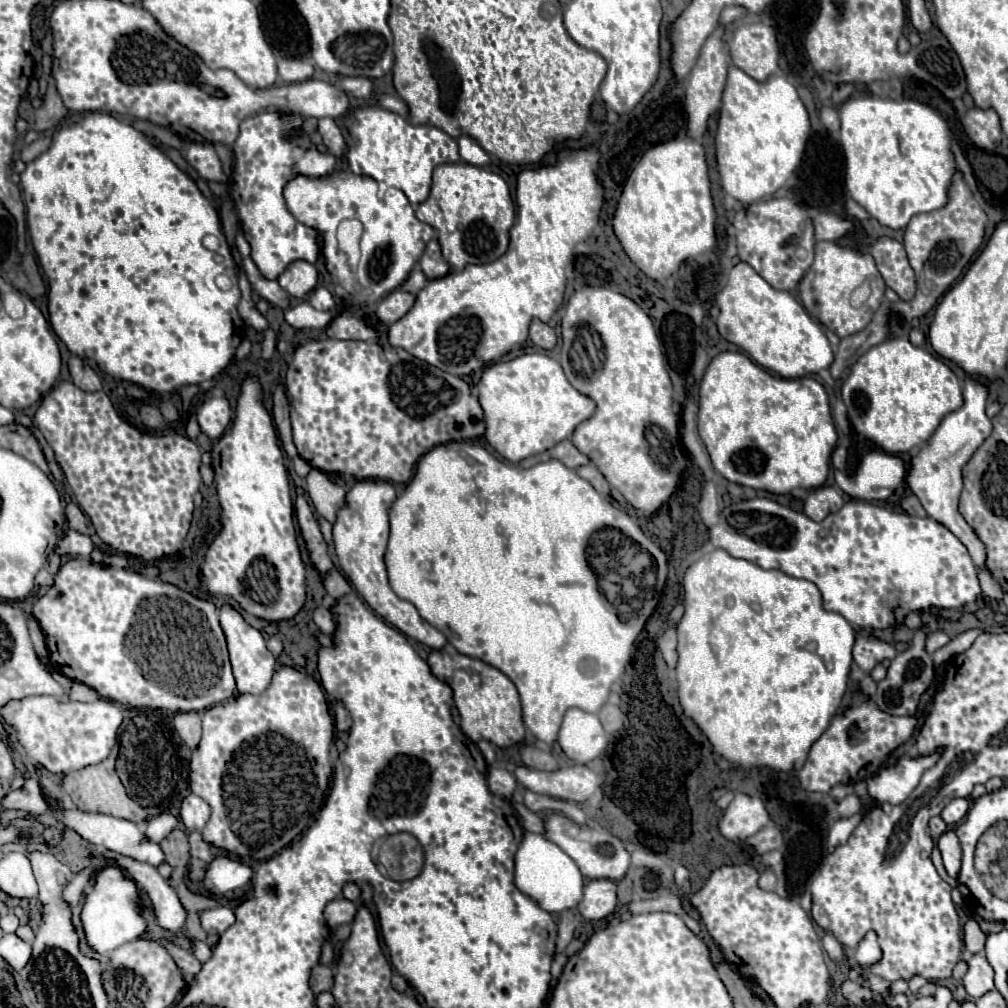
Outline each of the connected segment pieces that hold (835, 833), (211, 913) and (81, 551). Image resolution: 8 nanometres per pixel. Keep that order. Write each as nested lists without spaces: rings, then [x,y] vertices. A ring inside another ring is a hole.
[[[854,814],[850,818],[840,818],[836,820],[832,826],[830,826],[830,832],[828,832],[828,842],[832,846],[840,846],[840,844],[846,844],[846,840],[850,838],[850,834],[854,832],[854,828],[860,824],[862,820],[862,814]]]
[[[218,906],[214,910],[206,910],[200,916],[202,920],[202,928],[206,928],[208,934],[222,934],[226,932],[226,928],[230,928],[236,920],[234,910],[226,908],[226,906]]]
[[[68,530],[66,536],[56,546],[56,552],[60,556],[82,556],[82,558],[88,558],[92,550],[94,550],[94,544],[90,542],[90,538],[86,534],[74,532],[74,530]]]

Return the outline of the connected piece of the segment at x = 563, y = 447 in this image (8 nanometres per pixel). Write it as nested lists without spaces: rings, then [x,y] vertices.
[[[562,440],[554,448],[550,448],[548,458],[556,458],[556,460],[560,460],[564,466],[568,466],[572,470],[576,470],[576,468],[580,468],[580,466],[590,462],[588,456],[584,456],[582,452],[578,452],[578,448],[574,448],[572,440]]]

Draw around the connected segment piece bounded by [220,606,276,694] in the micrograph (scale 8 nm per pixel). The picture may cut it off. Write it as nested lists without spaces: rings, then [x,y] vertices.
[[[222,606],[220,608],[220,624],[222,624],[222,630],[224,630],[226,640],[228,640],[230,662],[232,662],[238,692],[240,694],[246,694],[246,692],[248,694],[262,694],[270,686],[270,680],[276,672],[276,658],[266,648],[264,636],[258,630],[254,630],[252,626],[248,626],[244,622],[244,618],[232,606]]]

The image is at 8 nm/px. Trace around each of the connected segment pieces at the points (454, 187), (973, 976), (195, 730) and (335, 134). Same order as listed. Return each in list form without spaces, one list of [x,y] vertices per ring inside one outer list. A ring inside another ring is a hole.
[[[466,162],[440,164],[434,170],[430,196],[418,206],[416,216],[436,230],[446,262],[462,270],[466,264],[494,262],[506,252],[508,230],[514,224],[514,202],[508,184],[498,174]]]
[[[974,954],[972,958],[966,960],[966,964],[968,964],[968,972],[964,974],[962,984],[968,996],[976,1000],[994,988],[994,970],[990,968],[984,954]]]
[[[186,712],[186,714],[176,714],[174,716],[174,728],[180,734],[180,738],[188,744],[190,750],[198,746],[202,726],[200,726],[200,716],[196,712]]]
[[[320,118],[318,130],[322,134],[322,140],[324,140],[324,146],[328,148],[328,152],[332,156],[336,156],[338,160],[342,160],[344,152],[346,152],[346,142],[344,142],[344,136],[342,136],[340,128],[336,126],[336,122],[332,118]]]

